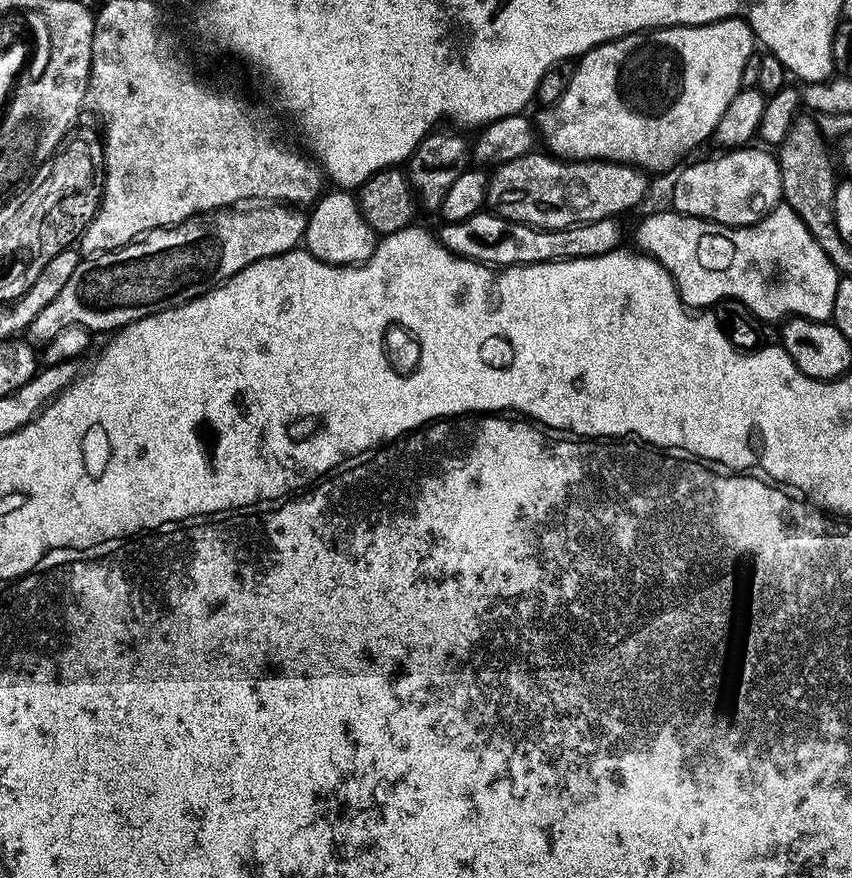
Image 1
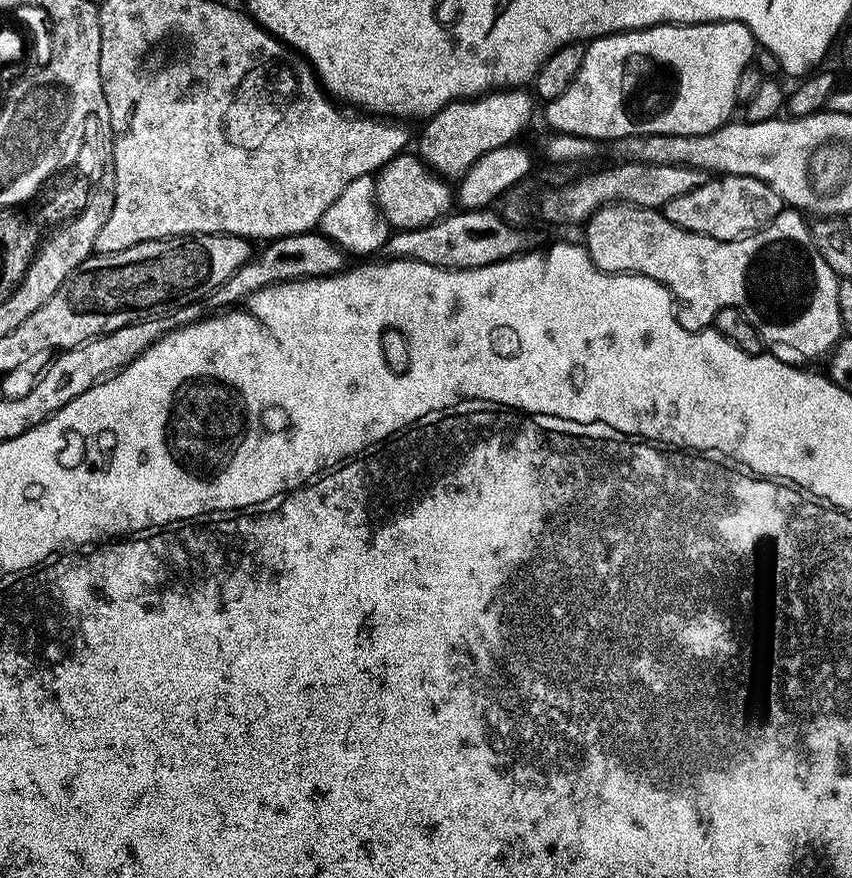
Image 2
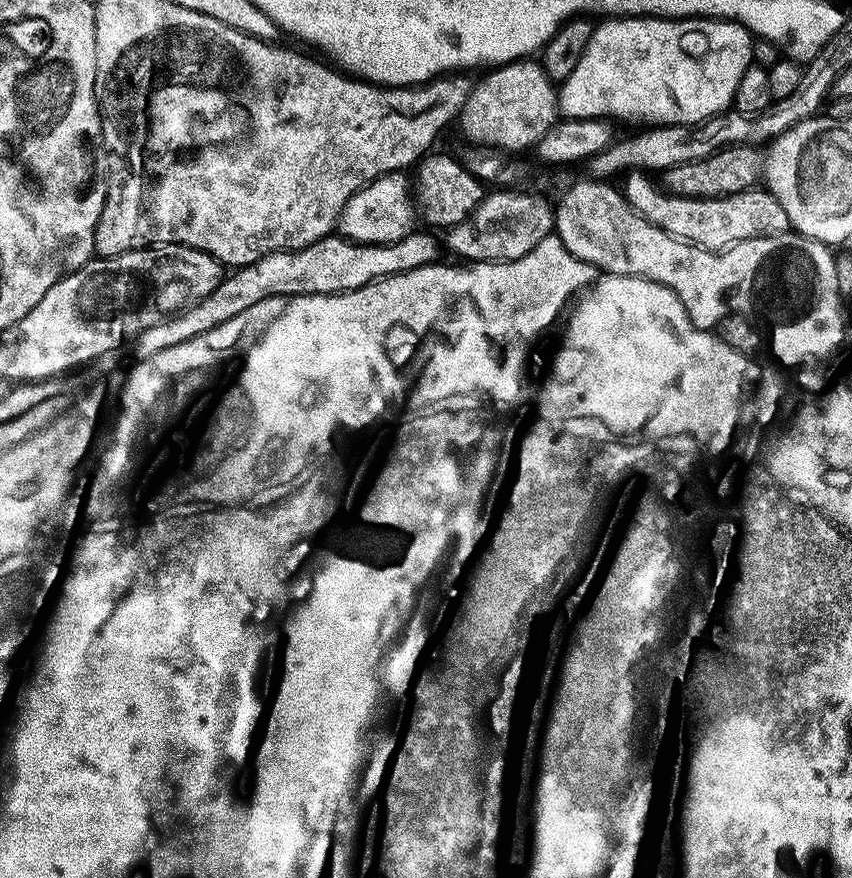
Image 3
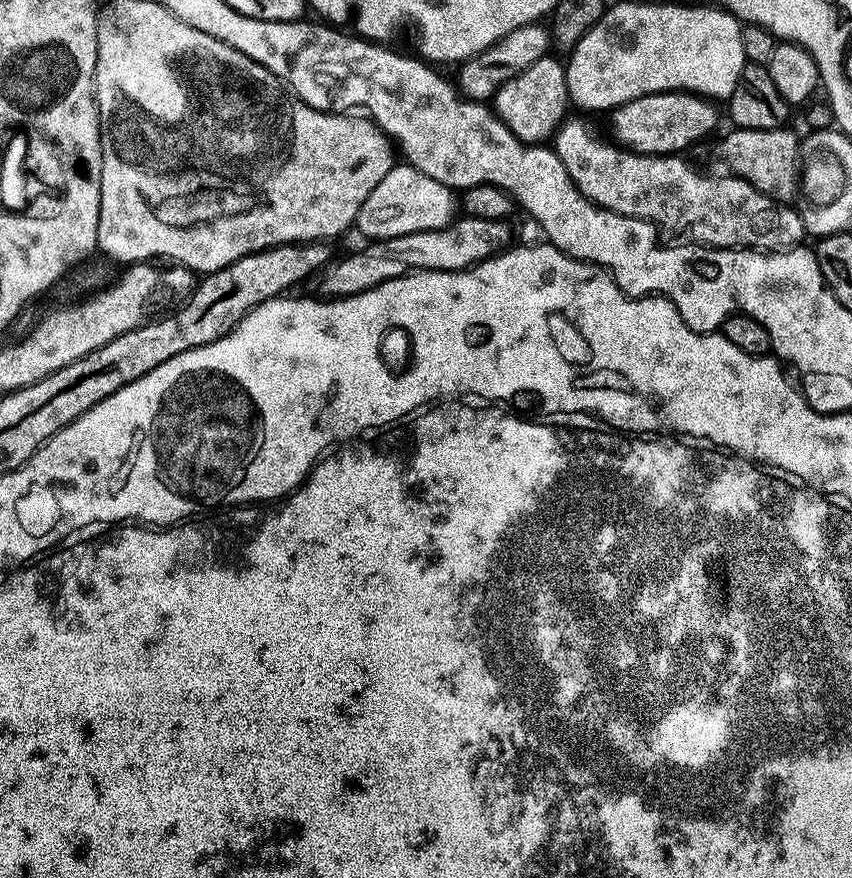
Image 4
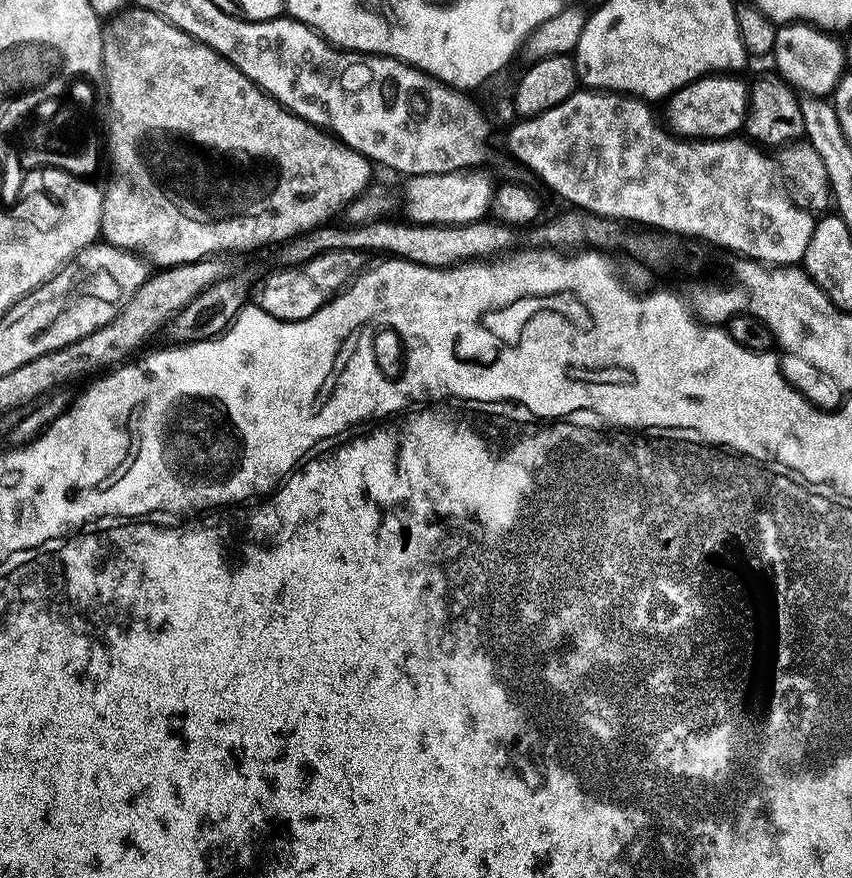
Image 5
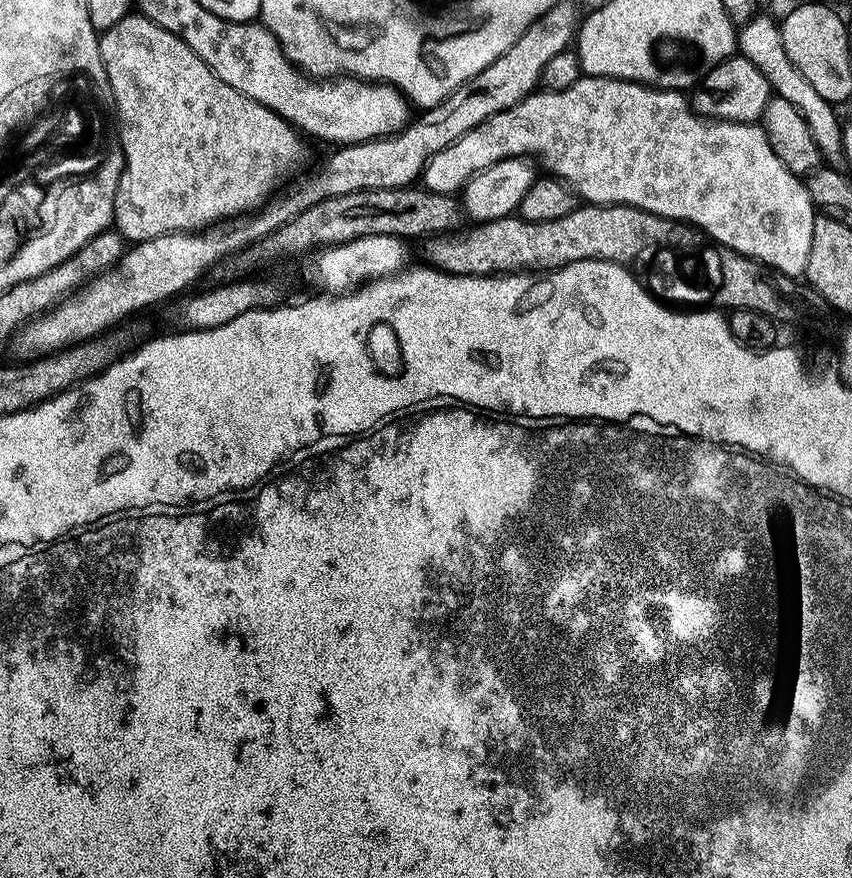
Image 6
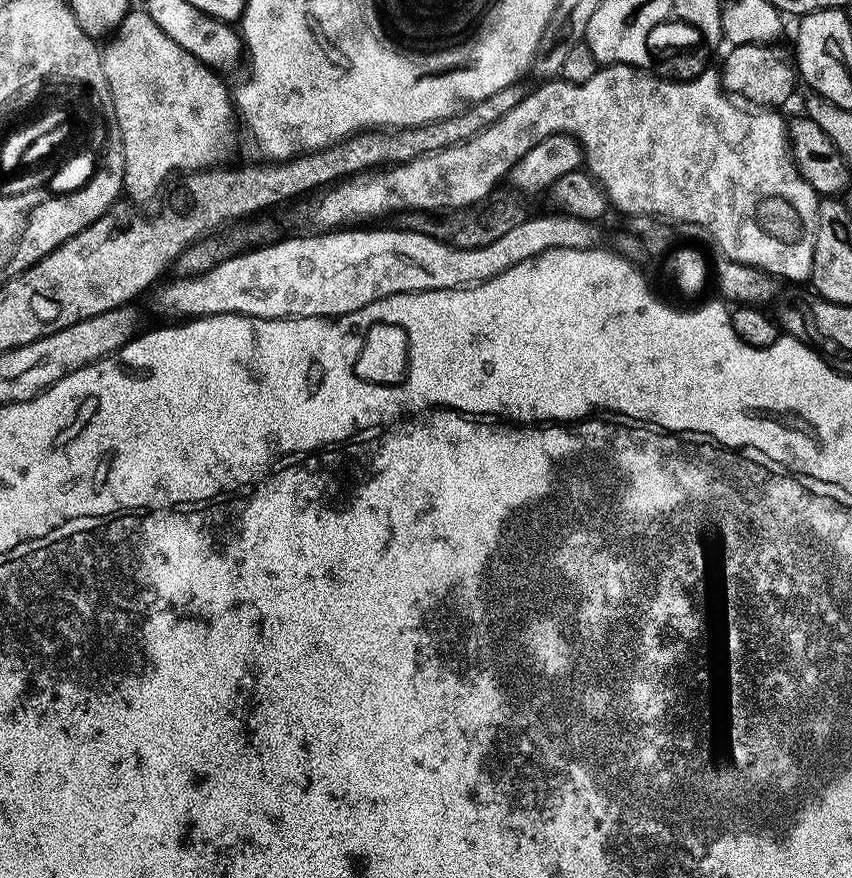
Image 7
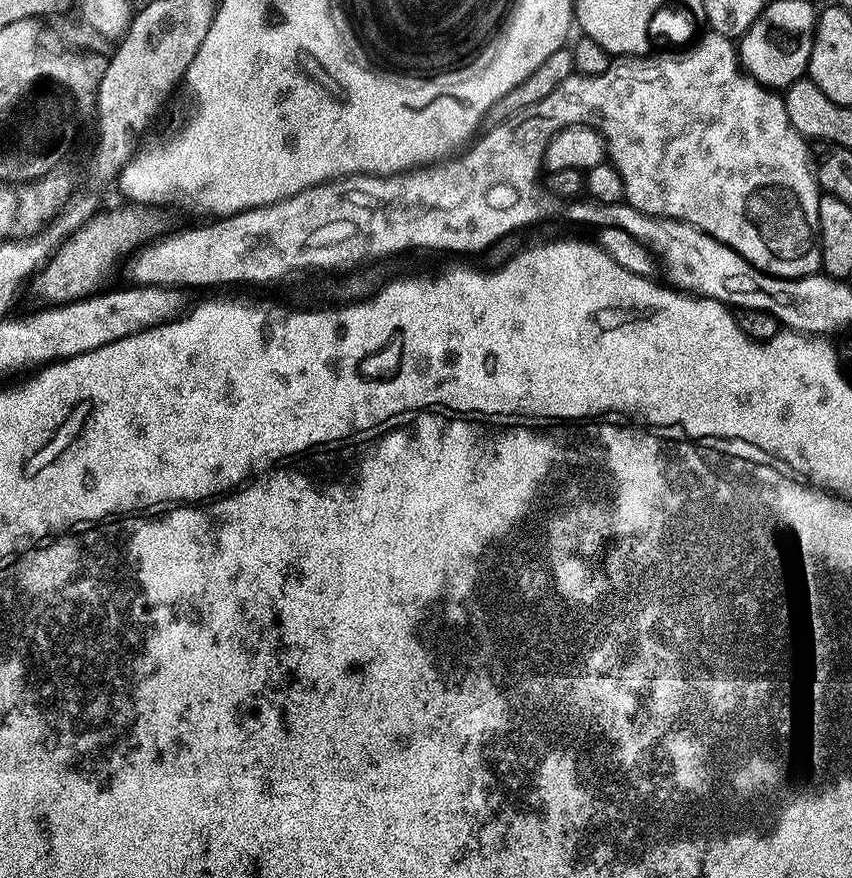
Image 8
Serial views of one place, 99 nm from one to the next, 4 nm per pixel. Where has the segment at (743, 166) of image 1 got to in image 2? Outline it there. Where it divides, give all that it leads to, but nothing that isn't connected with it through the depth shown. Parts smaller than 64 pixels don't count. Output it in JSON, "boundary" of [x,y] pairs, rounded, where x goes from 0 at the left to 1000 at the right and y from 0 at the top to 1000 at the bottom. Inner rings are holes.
{"boundary":[[[845,200],[832,204],[829,212],[815,216],[800,226],[791,226],[779,236],[779,247],[800,262],[824,267],[847,276],[872,273],[896,260],[903,260],[921,240],[920,227],[899,207],[879,200]]]}

